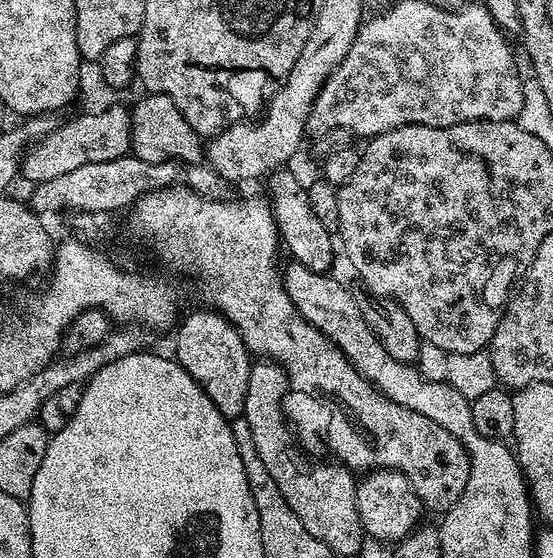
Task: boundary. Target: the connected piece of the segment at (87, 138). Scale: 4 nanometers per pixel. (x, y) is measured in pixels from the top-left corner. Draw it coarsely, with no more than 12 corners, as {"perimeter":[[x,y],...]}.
{"perimeter":[[82,112],[27,147],[39,184],[131,151],[131,113]]}

